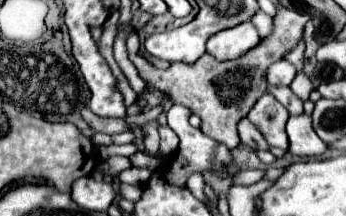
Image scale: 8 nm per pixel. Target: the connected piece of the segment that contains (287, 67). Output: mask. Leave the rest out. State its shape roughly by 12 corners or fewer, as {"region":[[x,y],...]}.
{"region":[[280,59],[268,67],[266,79],[272,85],[290,85],[294,65]]}

